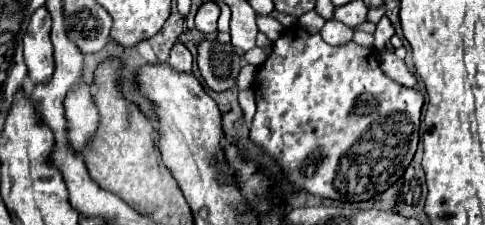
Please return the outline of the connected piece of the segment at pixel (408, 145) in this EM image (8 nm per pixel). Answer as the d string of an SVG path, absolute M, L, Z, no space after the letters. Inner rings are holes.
M298 25L284 29L282 37L274 41L272 55L256 73L254 95L258 109L250 125L250 141L266 155L272 155L294 187L322 199L360 203L384 193L388 185L404 175L416 153L424 97L416 89L390 81L380 71L376 55L376 49L352 41L332 47L318 33L310 35Z

